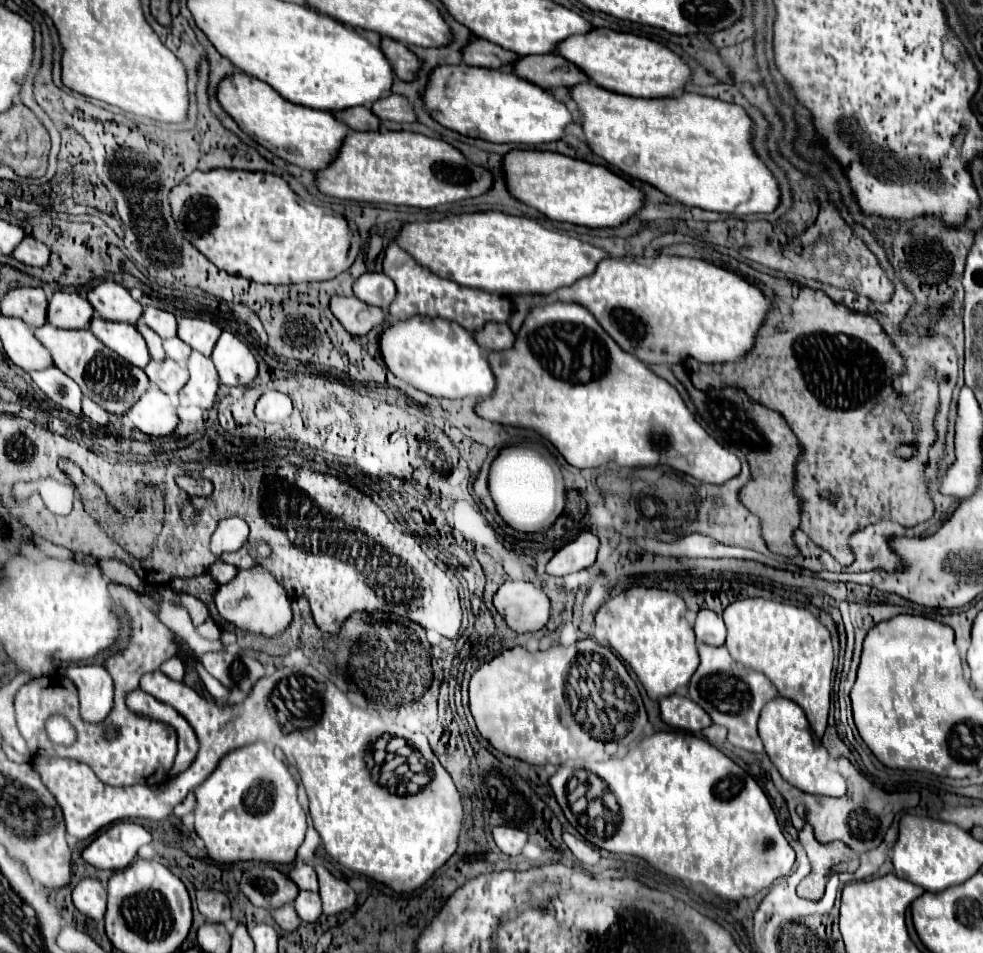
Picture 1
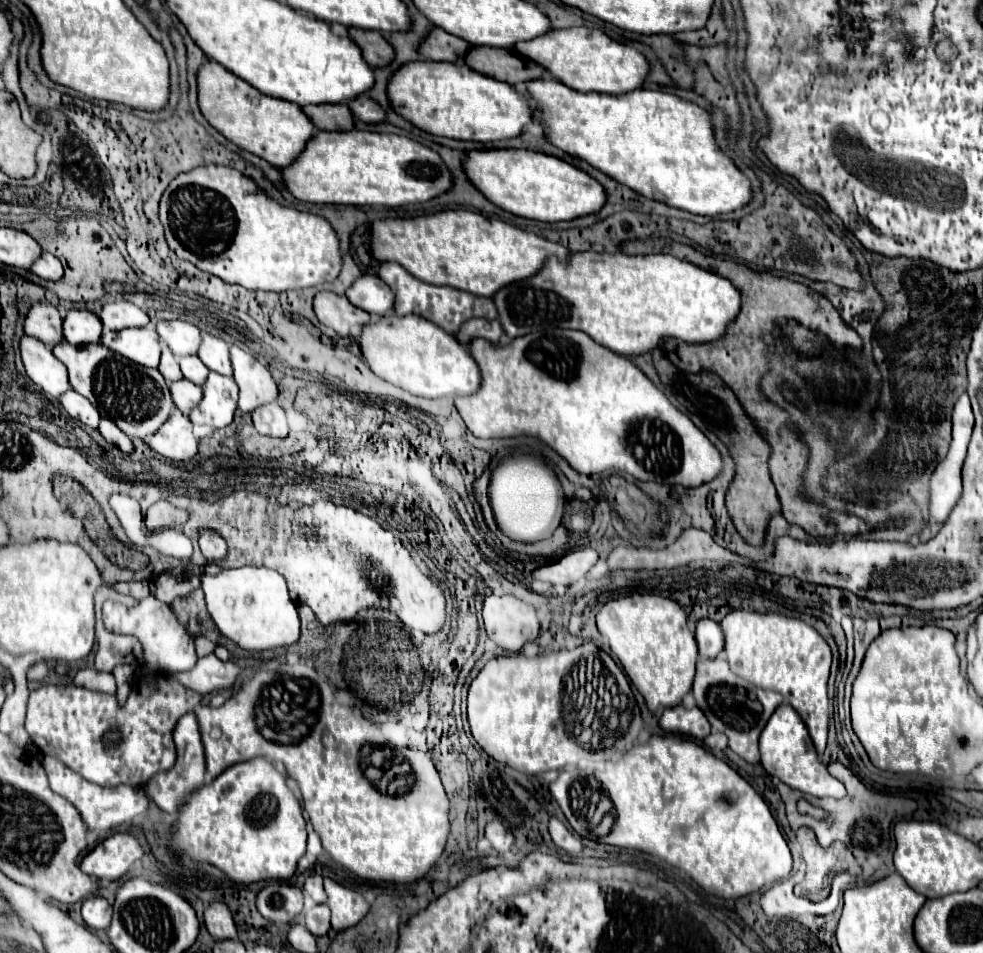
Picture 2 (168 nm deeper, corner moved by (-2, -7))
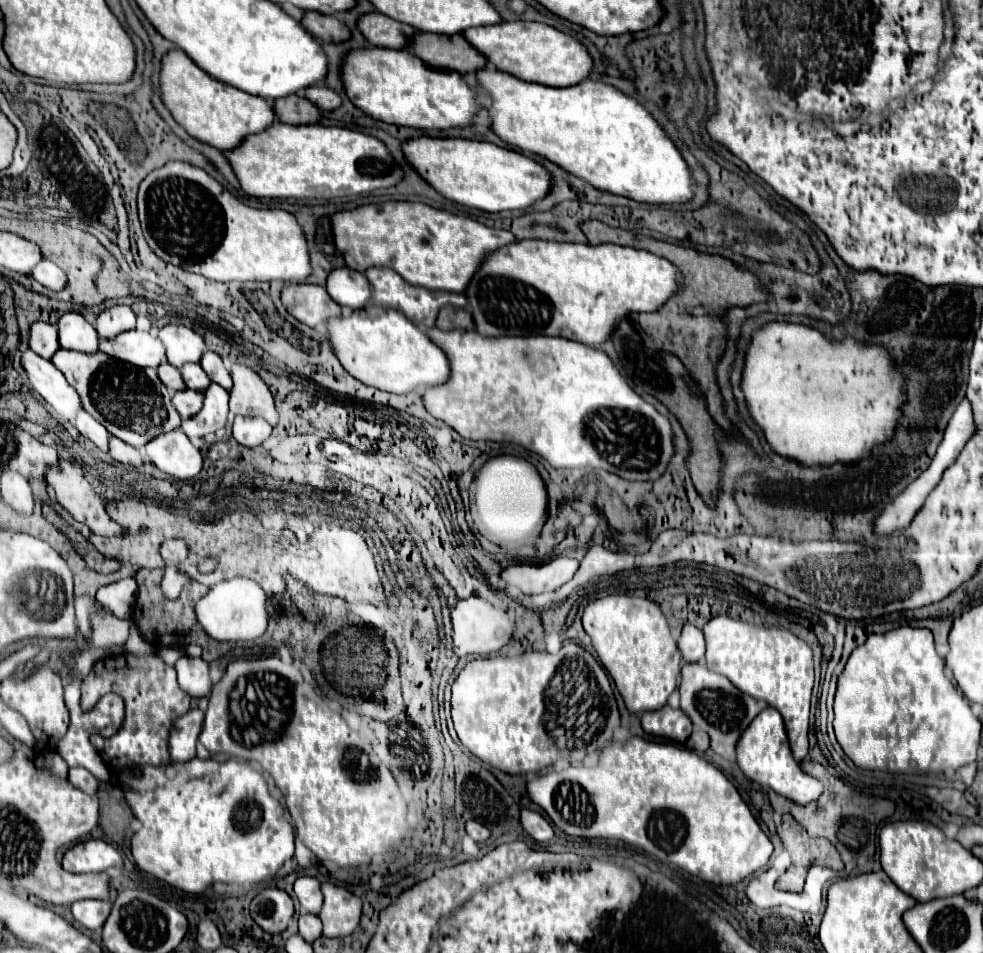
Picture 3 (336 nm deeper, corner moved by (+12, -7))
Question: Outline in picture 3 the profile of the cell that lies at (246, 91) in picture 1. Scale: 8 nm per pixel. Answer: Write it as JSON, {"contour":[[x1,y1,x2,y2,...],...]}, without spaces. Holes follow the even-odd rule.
{"contour":[[174,49,162,59,162,101,172,117,196,139,214,145,222,151,232,151,250,135,268,129,276,121,274,105,262,97,248,95,232,85,226,85,204,69,200,69,184,51]]}

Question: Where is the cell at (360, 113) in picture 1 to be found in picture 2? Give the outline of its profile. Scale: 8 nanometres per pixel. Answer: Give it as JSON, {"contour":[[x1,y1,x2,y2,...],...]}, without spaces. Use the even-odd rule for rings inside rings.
{"contour":[[306,105,302,109,314,127,322,131,350,131,354,129,354,117,348,105]]}

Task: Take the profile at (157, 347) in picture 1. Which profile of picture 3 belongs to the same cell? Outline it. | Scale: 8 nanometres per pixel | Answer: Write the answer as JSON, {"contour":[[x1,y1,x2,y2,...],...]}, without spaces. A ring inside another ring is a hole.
{"contour":[[167,361,161,362,157,368,157,375,169,390,181,391,186,388,180,371]]}

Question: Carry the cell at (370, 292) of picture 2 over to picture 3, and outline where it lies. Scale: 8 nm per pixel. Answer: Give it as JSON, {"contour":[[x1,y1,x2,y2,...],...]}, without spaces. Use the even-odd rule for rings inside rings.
{"contour":[[348,267,334,269,330,273,328,283,326,283,326,291,338,305,350,307,354,311,364,309,372,297,370,285,368,285,368,279,364,277,364,273,352,271]]}

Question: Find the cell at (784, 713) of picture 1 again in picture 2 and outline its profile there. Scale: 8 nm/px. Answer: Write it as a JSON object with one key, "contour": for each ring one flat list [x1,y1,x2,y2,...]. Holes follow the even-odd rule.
{"contour":[[782,703,774,711,770,721,766,723,766,729,762,729,760,763,770,775,778,777,782,783,786,783,788,787,794,787,802,793,808,793,808,795,814,795,814,797,834,797,834,799,846,797,844,785,826,771,826,765,822,765,818,761,816,749,810,741,810,735,808,735,804,721,800,719,800,715,788,703]]}

